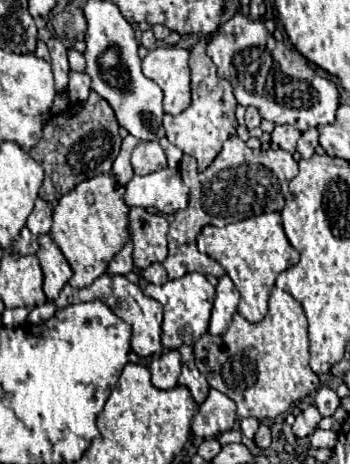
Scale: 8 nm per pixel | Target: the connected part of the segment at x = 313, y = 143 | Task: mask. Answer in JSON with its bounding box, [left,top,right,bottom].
[297,128,319,158]

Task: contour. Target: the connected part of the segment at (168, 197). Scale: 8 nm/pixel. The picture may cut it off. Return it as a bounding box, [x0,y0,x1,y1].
[123,168,189,214]

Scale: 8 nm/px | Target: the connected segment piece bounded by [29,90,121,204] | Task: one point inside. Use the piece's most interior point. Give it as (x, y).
(82, 141)

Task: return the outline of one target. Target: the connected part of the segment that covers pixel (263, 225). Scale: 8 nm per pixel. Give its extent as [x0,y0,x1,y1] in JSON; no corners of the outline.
[197,212,299,322]

